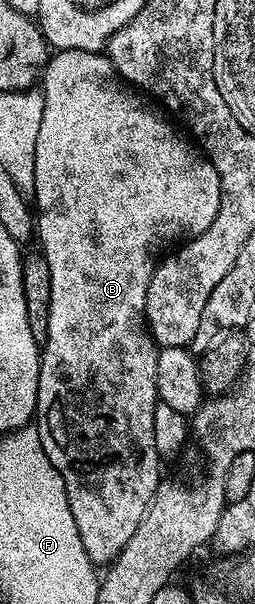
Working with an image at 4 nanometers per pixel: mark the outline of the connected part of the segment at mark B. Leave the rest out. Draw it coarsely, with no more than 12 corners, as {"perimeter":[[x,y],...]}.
{"perimeter":[[101,52],[40,78],[36,428],[91,561],[160,480],[153,249],[220,175]]}

